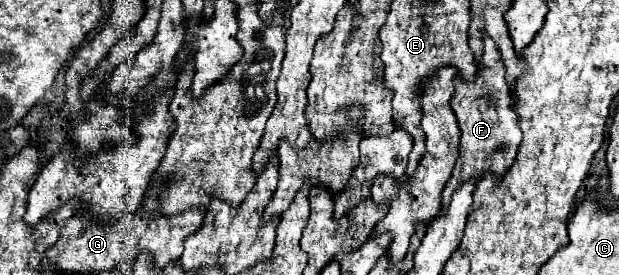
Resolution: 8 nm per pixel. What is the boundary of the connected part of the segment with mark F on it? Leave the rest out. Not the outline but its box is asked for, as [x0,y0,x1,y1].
[443,35,521,207]

